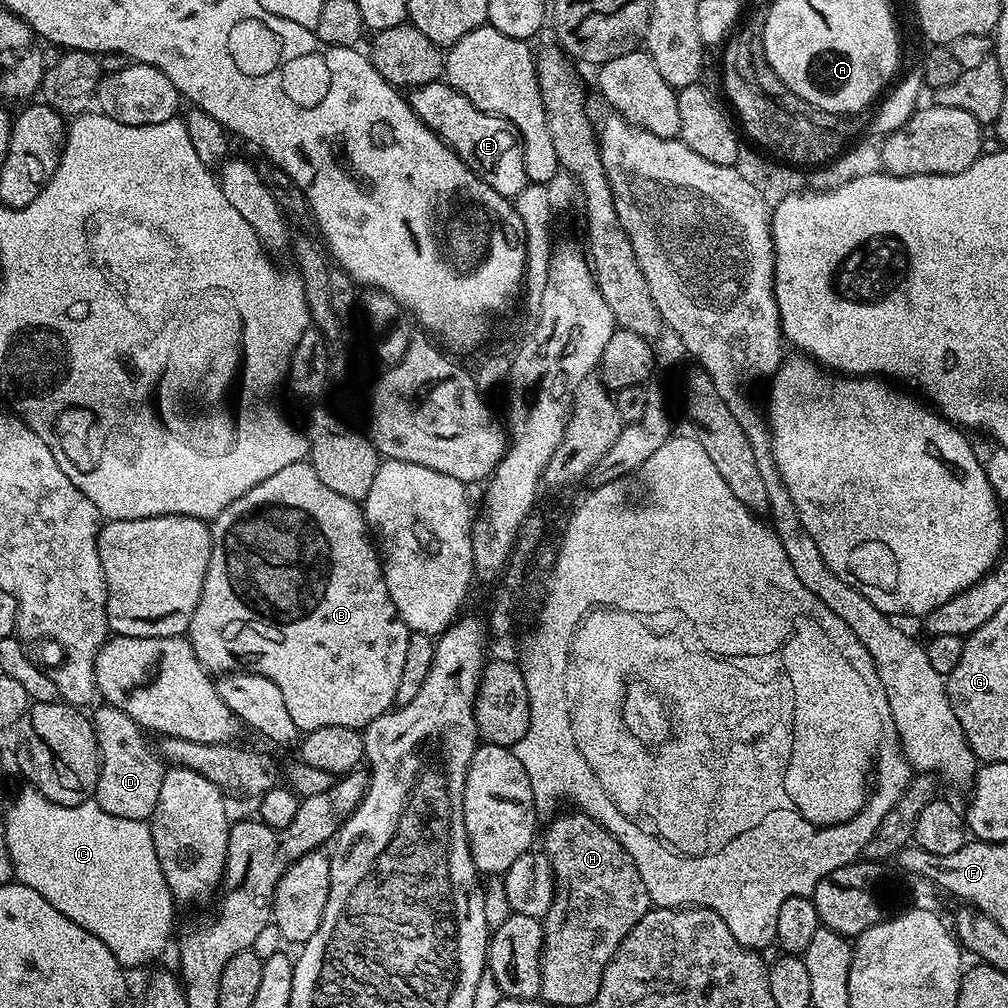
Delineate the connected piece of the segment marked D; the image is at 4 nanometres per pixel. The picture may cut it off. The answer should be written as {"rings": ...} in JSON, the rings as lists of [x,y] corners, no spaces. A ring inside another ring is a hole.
{"rings":[[[101,703],[96,713],[91,713],[92,729],[96,732],[96,743],[100,746],[100,777],[96,787],[94,803],[106,814],[114,814],[118,818],[130,818],[131,820],[151,821],[158,796],[161,793],[162,782],[166,771],[166,764],[155,751],[148,749],[144,741],[145,729],[140,727],[130,714],[118,710],[113,704]]]}

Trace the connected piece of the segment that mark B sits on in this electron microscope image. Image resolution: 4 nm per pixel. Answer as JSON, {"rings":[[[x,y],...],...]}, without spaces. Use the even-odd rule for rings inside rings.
{"rings":[[[301,462],[285,466],[283,470],[278,470],[278,474],[270,474],[266,482],[258,482],[258,486],[246,490],[242,498],[230,502],[230,506],[226,506],[226,510],[222,510],[222,514],[218,514],[215,520],[211,521],[210,527],[210,566],[206,570],[204,589],[198,598],[194,618],[186,633],[187,639],[192,641],[194,654],[201,666],[212,674],[241,672],[270,678],[270,682],[274,682],[274,686],[282,690],[286,710],[290,710],[290,718],[294,718],[294,726],[301,733],[313,732],[322,726],[346,726],[363,730],[367,724],[374,722],[374,718],[378,718],[395,705],[398,678],[402,678],[402,666],[406,662],[406,642],[410,629],[396,613],[390,590],[384,581],[384,570],[377,545],[370,535],[368,521],[364,519],[364,509],[357,501],[342,498],[342,494],[330,490],[330,486],[326,486],[326,482],[318,478],[312,463]]]}

